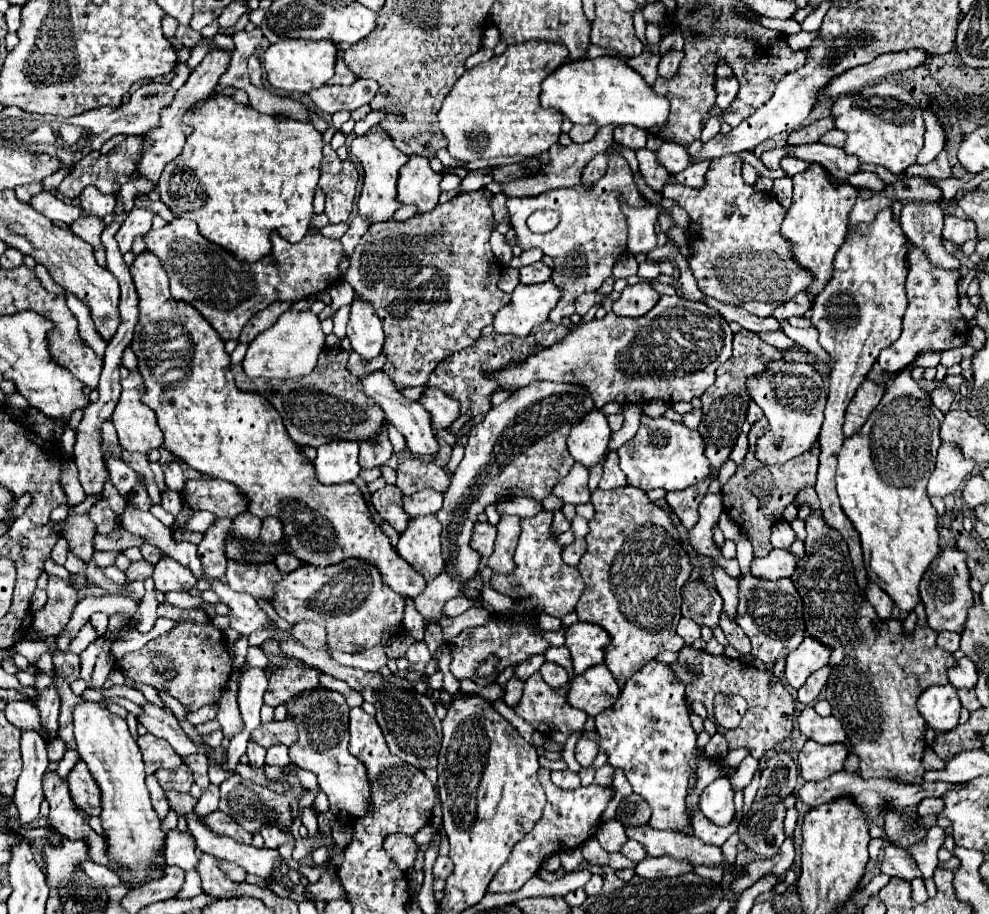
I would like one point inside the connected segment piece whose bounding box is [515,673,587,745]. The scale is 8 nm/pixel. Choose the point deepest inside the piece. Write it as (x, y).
(547, 710)

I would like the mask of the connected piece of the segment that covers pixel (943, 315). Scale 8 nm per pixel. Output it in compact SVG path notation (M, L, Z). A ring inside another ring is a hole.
M911 247L909 249L909 275L907 275L907 299L909 307L903 317L903 331L901 337L881 351L877 363L889 375L895 375L911 365L911 361L919 355L921 349L933 351L947 351L955 347L963 347L969 337L969 325L959 311L959 287L961 275L959 269L947 271L939 269L929 263L929 257L923 249Z

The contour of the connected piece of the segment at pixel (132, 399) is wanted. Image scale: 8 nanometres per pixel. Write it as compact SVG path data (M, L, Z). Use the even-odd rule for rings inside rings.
M131 371L127 379L121 379L121 399L113 411L113 425L117 429L117 437L119 437L119 445L125 451L135 451L135 453L143 453L147 455L151 449L157 449L163 445L163 433L157 427L157 417L155 411L149 409L141 397L145 395L145 385L143 385L143 377L137 371Z

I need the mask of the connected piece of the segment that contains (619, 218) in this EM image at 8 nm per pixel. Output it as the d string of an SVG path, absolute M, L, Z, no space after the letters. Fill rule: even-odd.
M609 155L609 169L591 191L585 191L583 185L579 185L575 189L551 189L535 197L507 197L509 219L511 227L515 229L515 243L521 247L521 251L539 247L545 255L555 259L551 281L561 287L563 299L551 311L549 321L561 323L565 317L569 317L575 311L575 299L581 293L597 291L603 281L611 277L615 261L627 249L627 223L621 213L621 203L617 201L619 193L625 195L629 207L647 205L633 183L629 163L621 155ZM539 209L555 209L561 213L561 223L557 229L543 235L529 231L525 221Z

